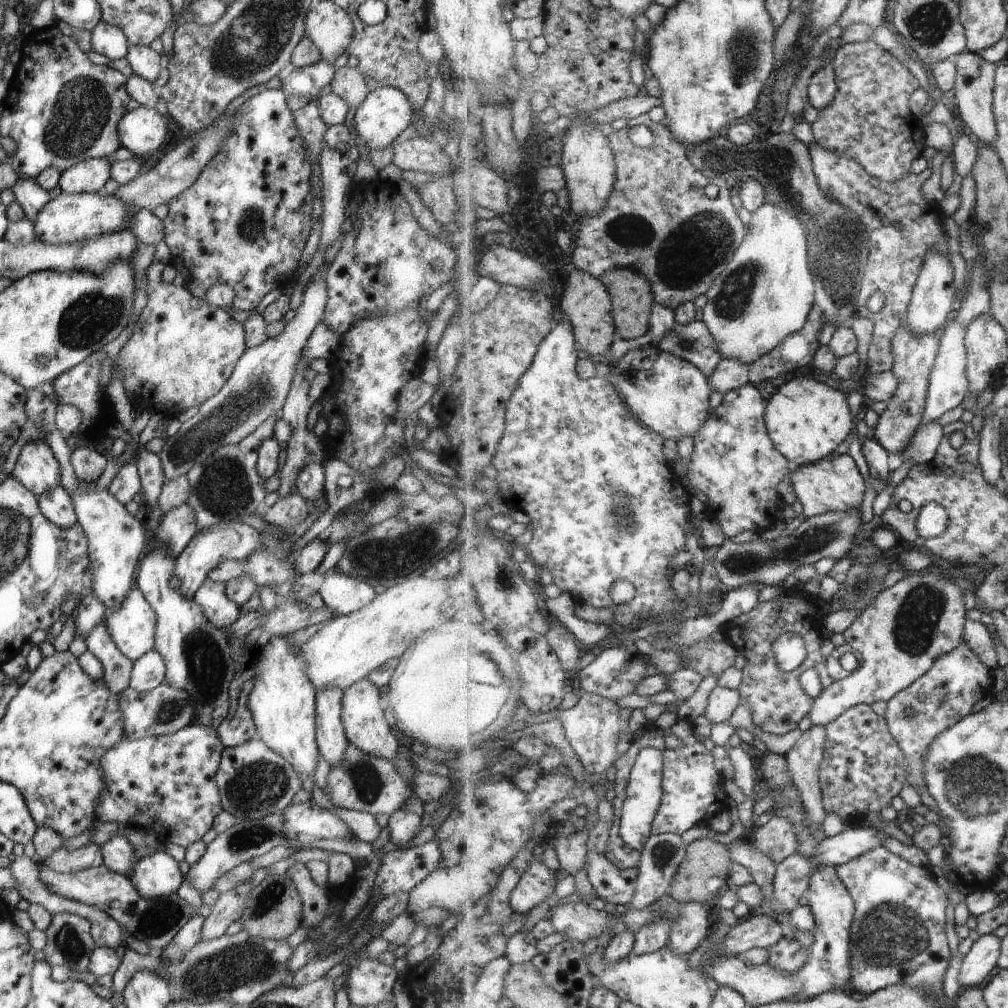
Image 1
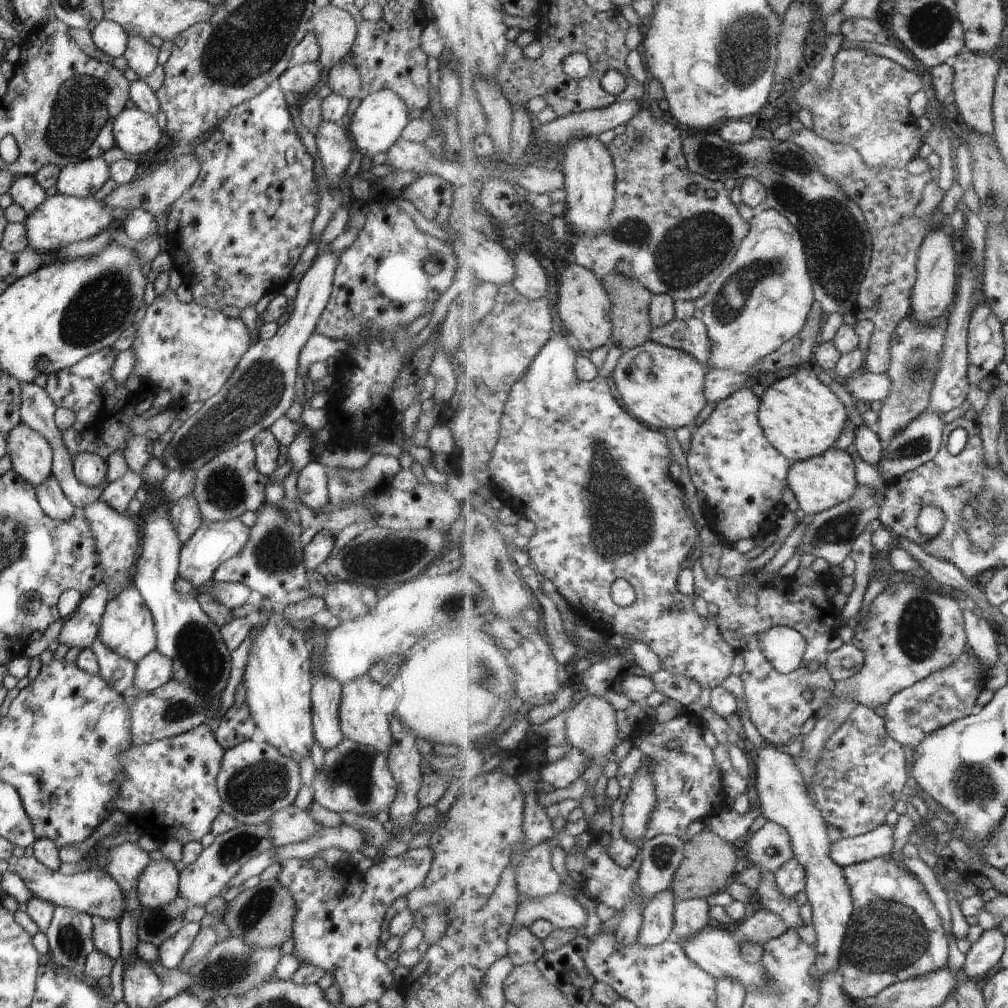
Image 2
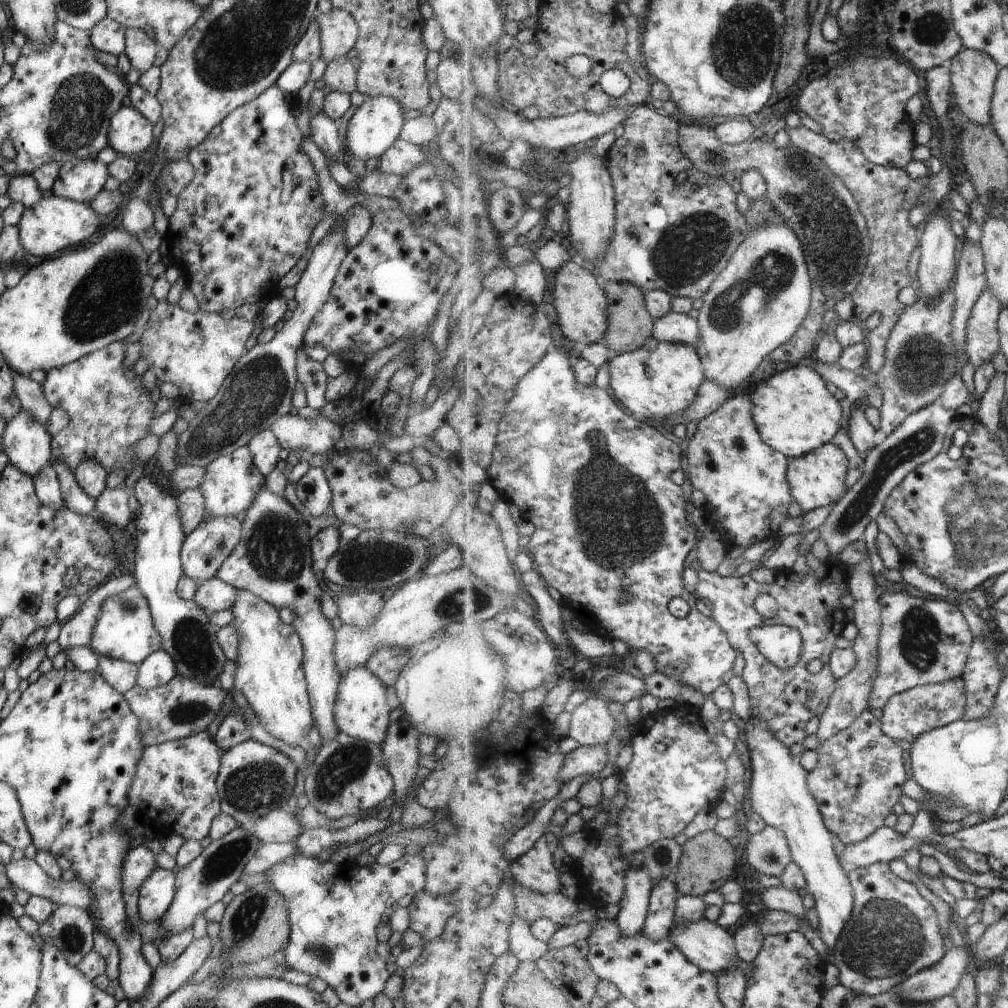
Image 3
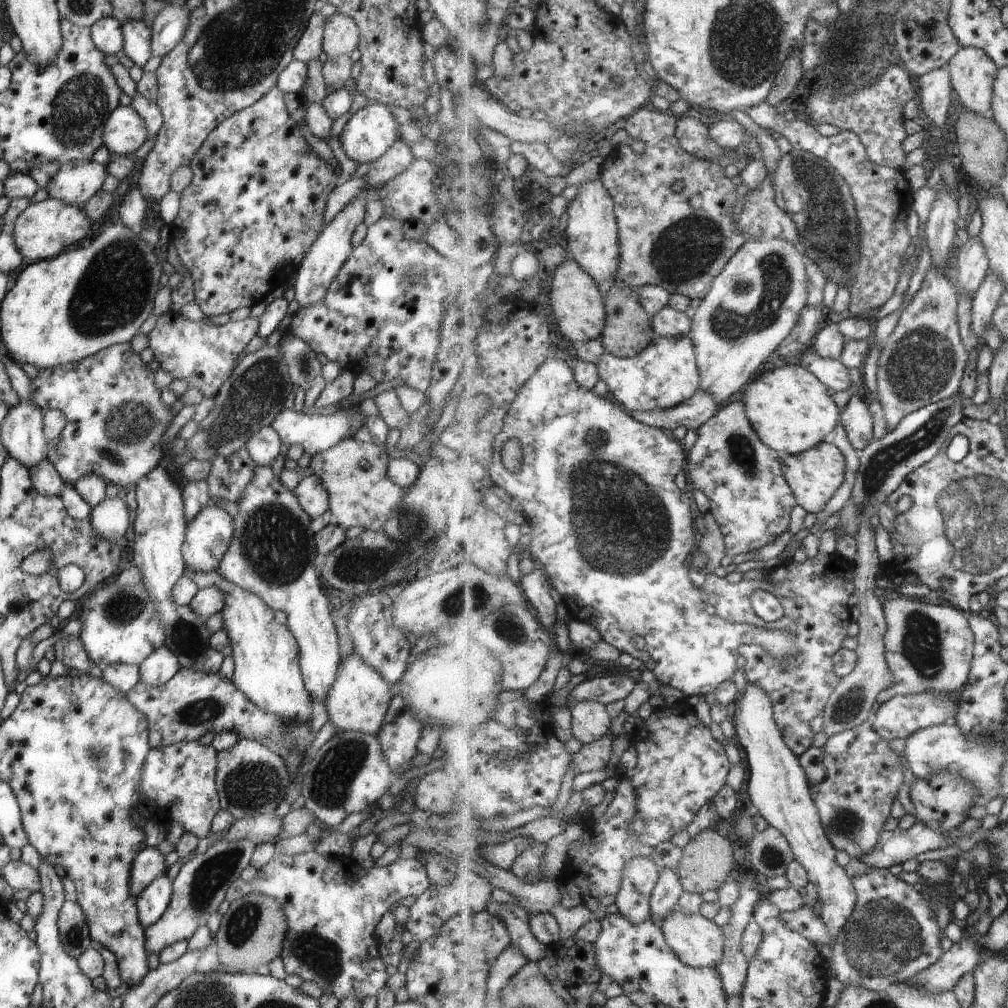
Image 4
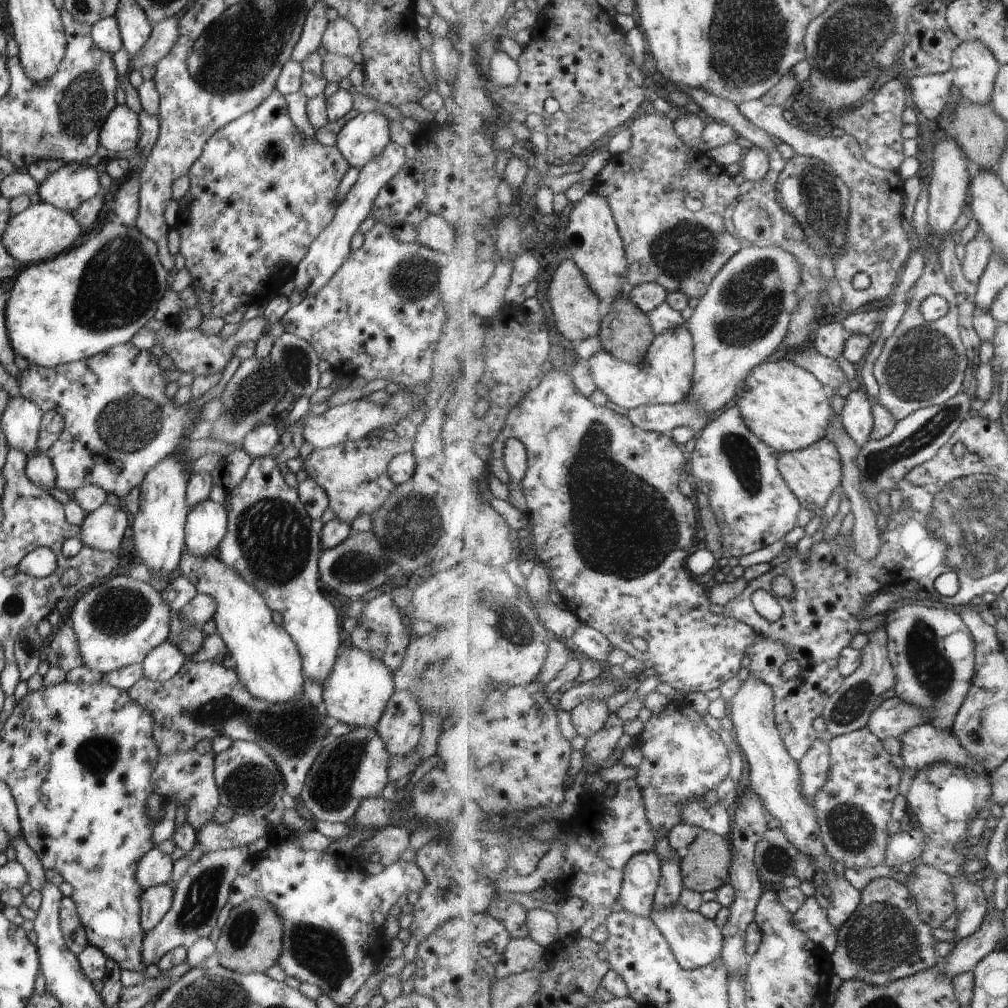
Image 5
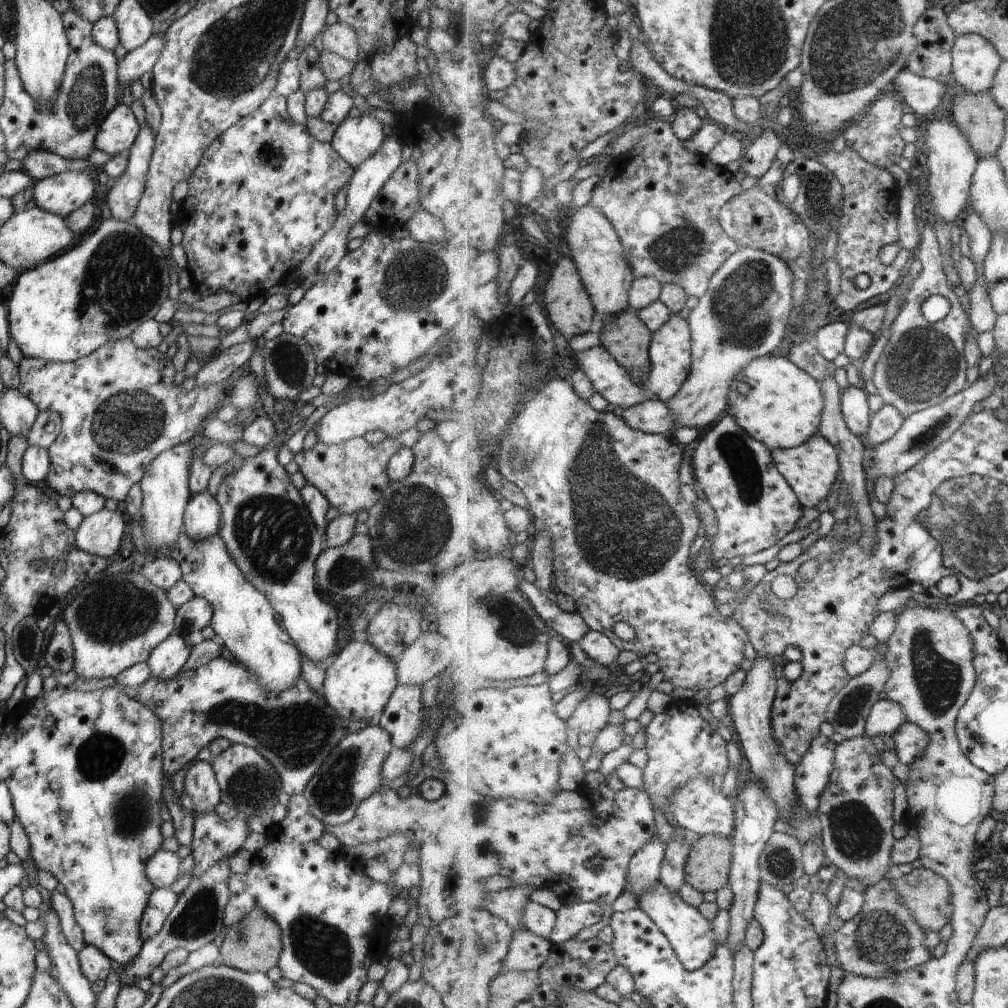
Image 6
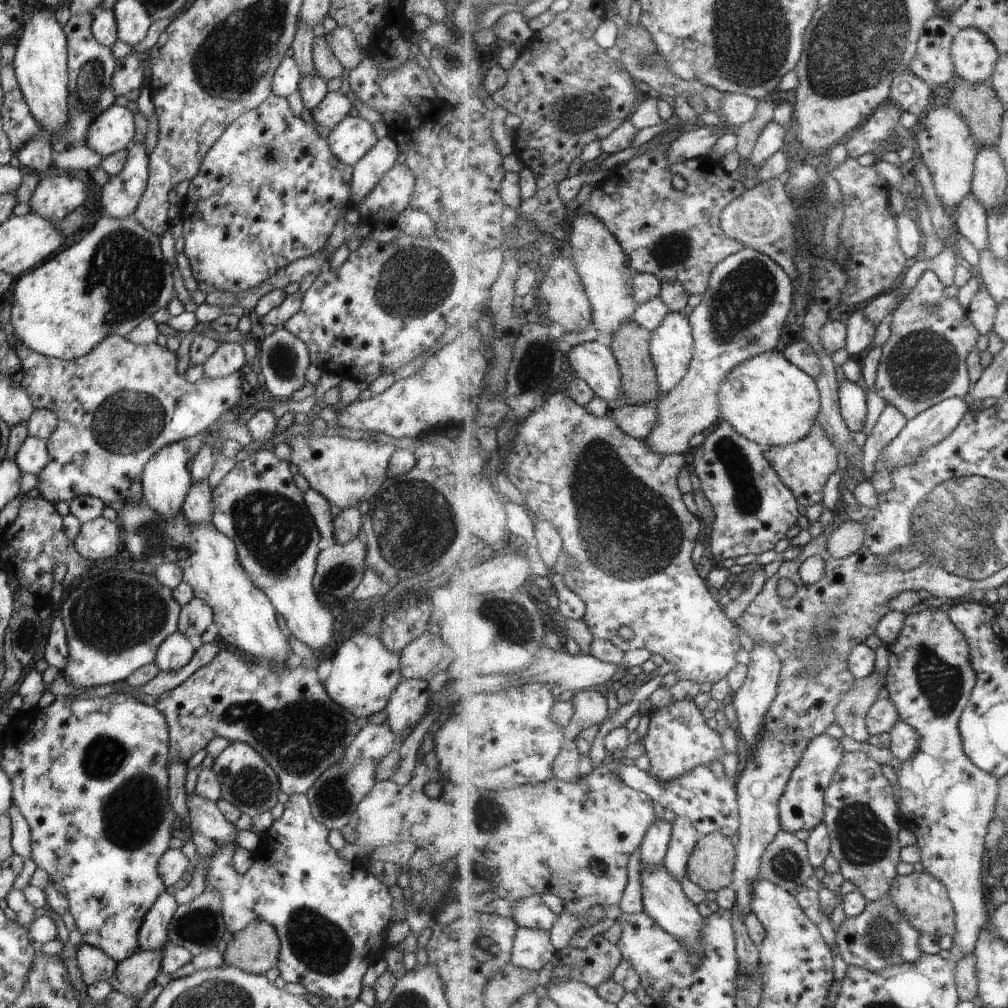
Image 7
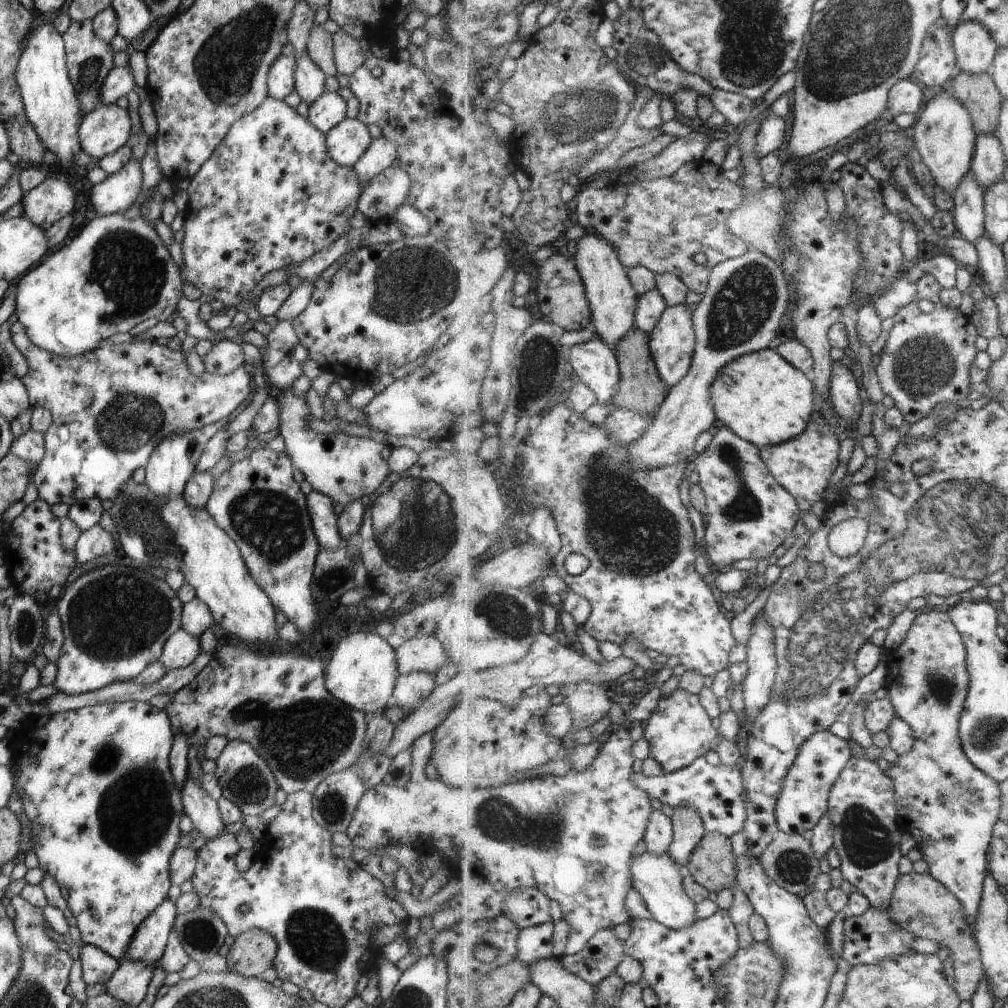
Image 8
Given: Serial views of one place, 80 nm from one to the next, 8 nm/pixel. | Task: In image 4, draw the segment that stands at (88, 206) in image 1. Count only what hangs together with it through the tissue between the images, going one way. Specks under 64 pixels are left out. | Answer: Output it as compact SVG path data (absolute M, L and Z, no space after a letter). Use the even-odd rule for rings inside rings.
M48 197L41 202L29 204L13 220L13 226L9 231L21 257L35 261L52 258L58 255L61 250L79 243L85 237L91 224L94 225L95 222L89 220L89 216L83 212L81 205L71 206L61 200Z

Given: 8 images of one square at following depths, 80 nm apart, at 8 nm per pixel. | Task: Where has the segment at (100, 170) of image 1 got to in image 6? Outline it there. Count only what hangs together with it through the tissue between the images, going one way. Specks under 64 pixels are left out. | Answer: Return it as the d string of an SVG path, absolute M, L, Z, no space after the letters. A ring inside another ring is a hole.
M90 169L67 170L35 181L32 200L41 210L67 216L92 198L94 183Z

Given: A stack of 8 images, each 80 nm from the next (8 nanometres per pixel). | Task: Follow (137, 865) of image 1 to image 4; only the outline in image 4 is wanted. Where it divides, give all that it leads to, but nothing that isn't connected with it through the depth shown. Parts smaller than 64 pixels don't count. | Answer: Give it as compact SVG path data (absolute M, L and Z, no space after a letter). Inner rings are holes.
M166 874L153 878L135 900L139 925L145 929L153 925L167 909L172 894L172 881Z

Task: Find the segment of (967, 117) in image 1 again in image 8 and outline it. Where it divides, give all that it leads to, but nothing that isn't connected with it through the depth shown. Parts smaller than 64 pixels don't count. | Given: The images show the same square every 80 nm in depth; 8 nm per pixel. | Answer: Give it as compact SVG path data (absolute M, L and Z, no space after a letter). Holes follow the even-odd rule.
M967 20L958 25L953 31L953 43L961 71L973 76L991 73L999 47L981 22Z

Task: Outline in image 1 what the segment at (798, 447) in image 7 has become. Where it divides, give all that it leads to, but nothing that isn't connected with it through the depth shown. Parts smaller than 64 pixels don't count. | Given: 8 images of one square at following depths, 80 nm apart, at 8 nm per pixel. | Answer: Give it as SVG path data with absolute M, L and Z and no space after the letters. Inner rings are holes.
M833 454L829 458L823 458L813 464L798 466L790 476L792 488L796 499L802 505L803 513L807 518L812 518L827 512L845 512L849 508L857 508L863 502L865 496L865 480L853 456L845 454Z

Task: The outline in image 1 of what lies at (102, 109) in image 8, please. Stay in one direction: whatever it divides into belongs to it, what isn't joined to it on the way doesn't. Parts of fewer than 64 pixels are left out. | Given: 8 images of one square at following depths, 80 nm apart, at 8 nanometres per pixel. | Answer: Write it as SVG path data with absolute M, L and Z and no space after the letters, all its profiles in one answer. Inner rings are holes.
M143 106L135 108L132 112L126 112L117 122L117 134L121 140L121 147L129 150L133 155L143 156L145 153L153 152L164 141L168 123L166 119L154 108L149 109Z

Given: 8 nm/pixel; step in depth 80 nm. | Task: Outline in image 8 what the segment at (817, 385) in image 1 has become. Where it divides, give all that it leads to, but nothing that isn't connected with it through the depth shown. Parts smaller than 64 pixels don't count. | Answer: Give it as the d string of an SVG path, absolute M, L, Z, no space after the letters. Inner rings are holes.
M767 349L737 358L725 366L725 369L721 370L720 377L713 382L711 402L717 416L715 429L731 428L737 436L763 449L781 442L789 442L797 436L801 437L801 434L807 430L813 411L816 410L816 386L812 378L787 362L775 349Z

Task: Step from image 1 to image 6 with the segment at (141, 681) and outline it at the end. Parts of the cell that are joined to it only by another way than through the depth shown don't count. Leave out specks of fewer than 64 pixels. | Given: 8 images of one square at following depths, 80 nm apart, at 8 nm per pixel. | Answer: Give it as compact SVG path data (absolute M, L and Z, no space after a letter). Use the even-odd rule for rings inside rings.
M174 632L149 652L149 658L145 662L151 677L158 680L169 679L180 672L189 657L191 647L179 636Z

